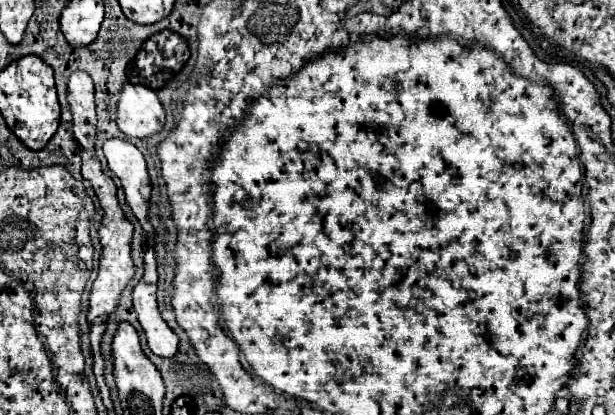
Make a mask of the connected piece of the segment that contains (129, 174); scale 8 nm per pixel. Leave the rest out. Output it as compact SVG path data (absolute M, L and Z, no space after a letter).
M124 139L104 141L104 155L106 155L110 171L122 181L126 203L130 205L136 219L142 223L142 229L154 231L146 219L148 197L150 197L152 185L150 185L150 177L146 171L144 155L138 151L136 145Z

